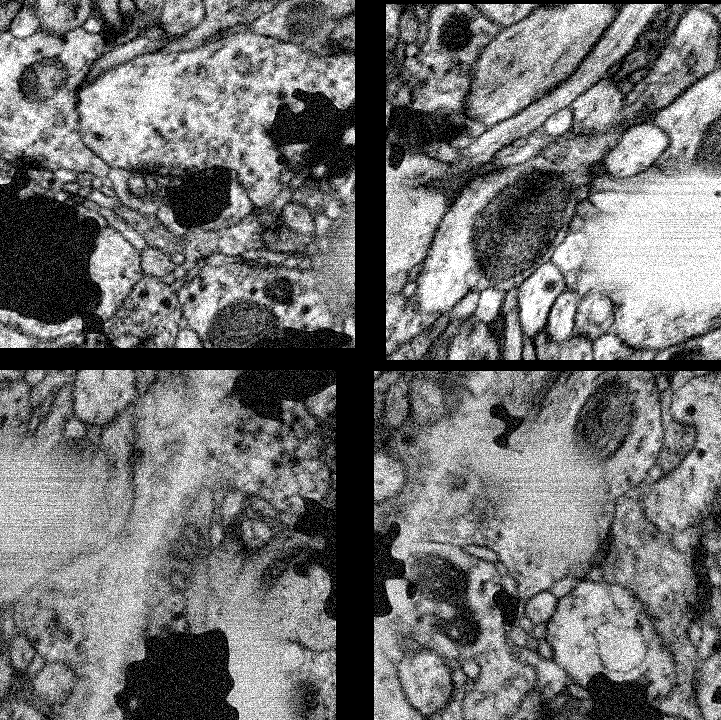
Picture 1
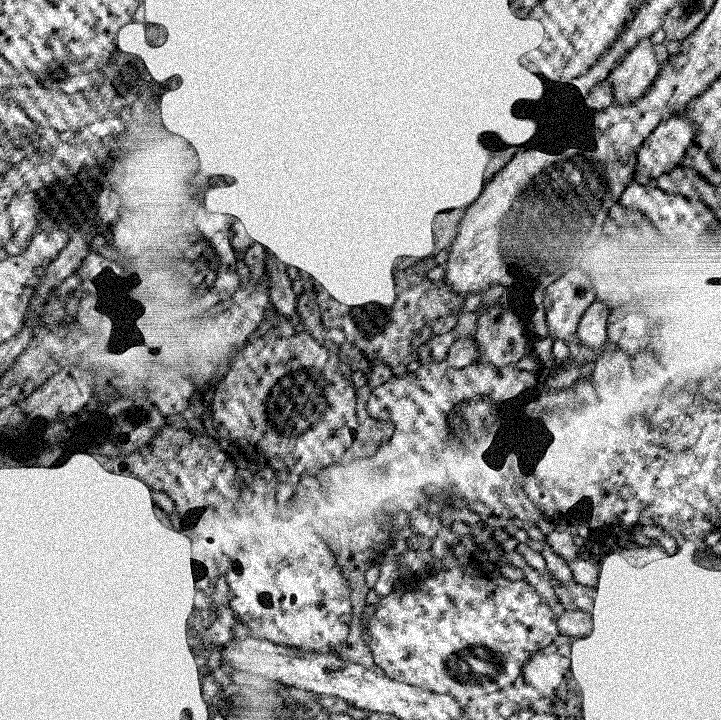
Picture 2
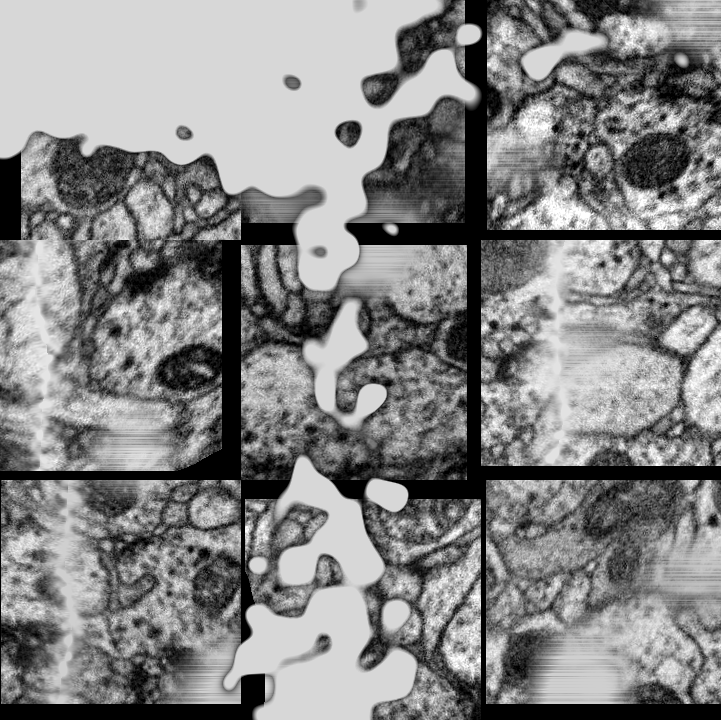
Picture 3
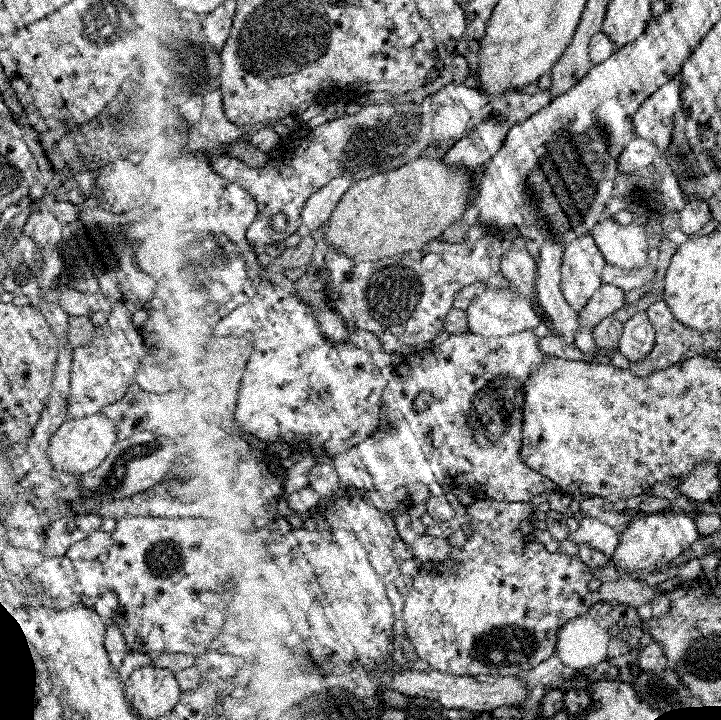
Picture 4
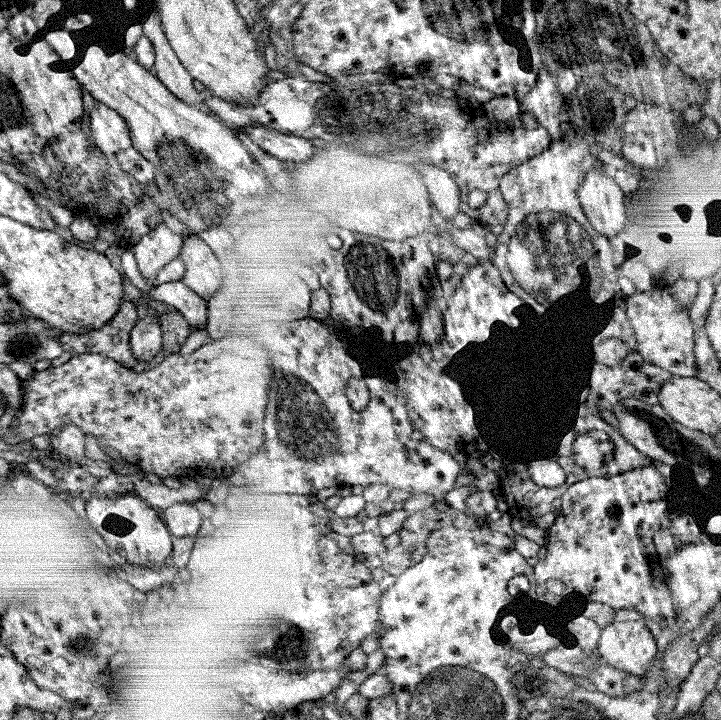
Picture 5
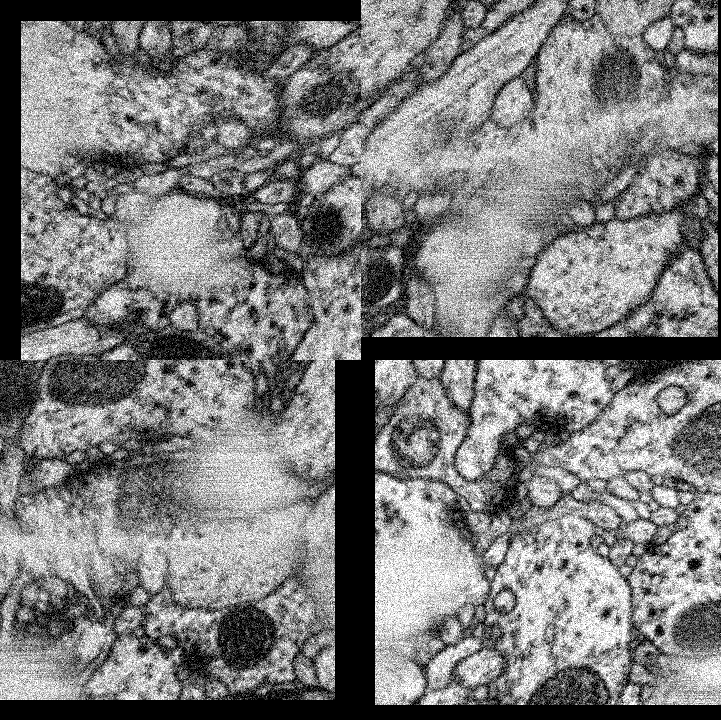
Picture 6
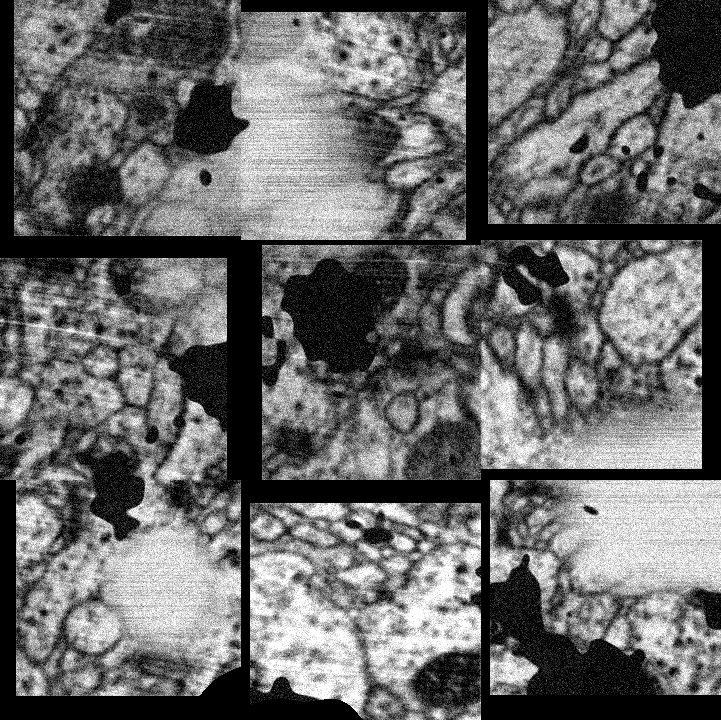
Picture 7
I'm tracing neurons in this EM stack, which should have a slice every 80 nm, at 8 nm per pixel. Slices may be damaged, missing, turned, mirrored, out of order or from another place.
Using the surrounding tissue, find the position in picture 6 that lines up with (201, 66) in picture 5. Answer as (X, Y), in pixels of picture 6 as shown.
(412, 39)

